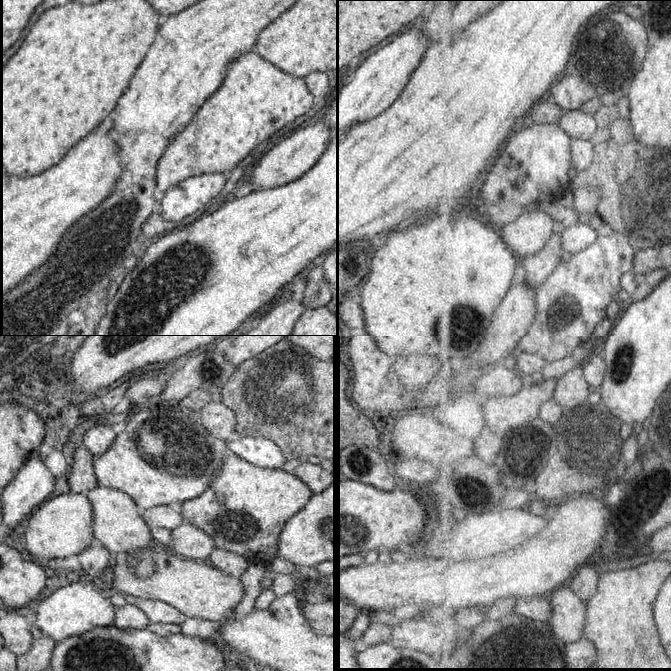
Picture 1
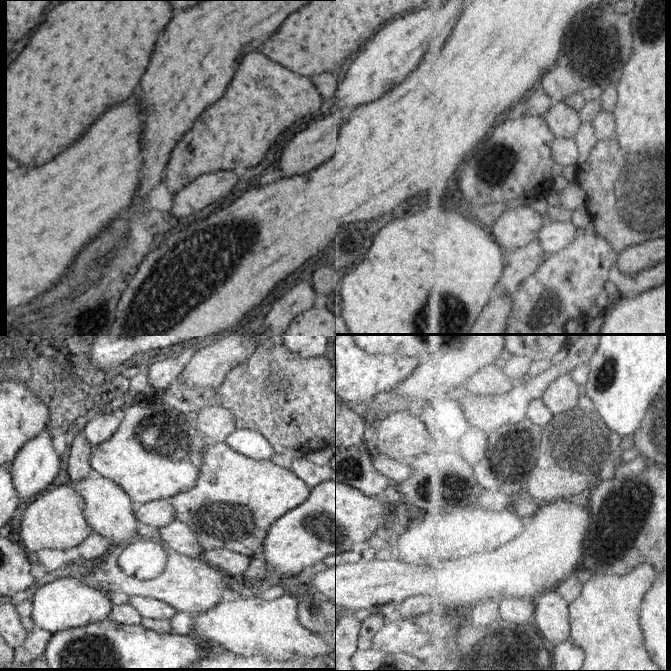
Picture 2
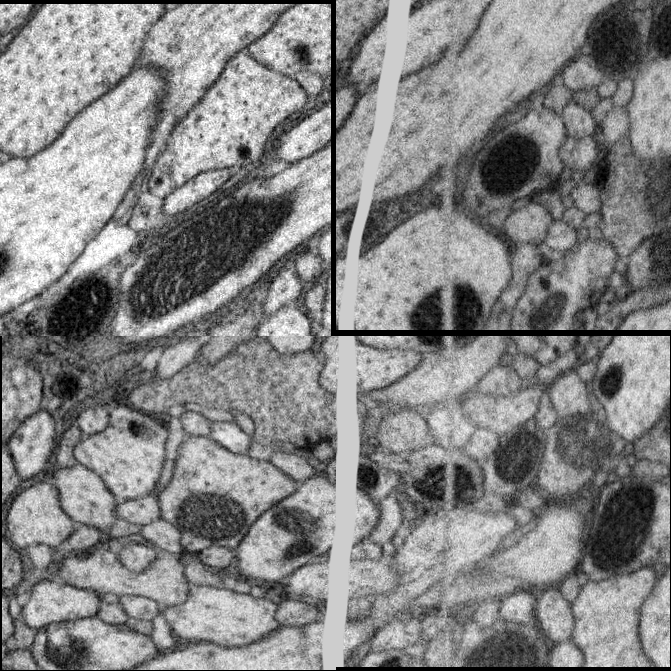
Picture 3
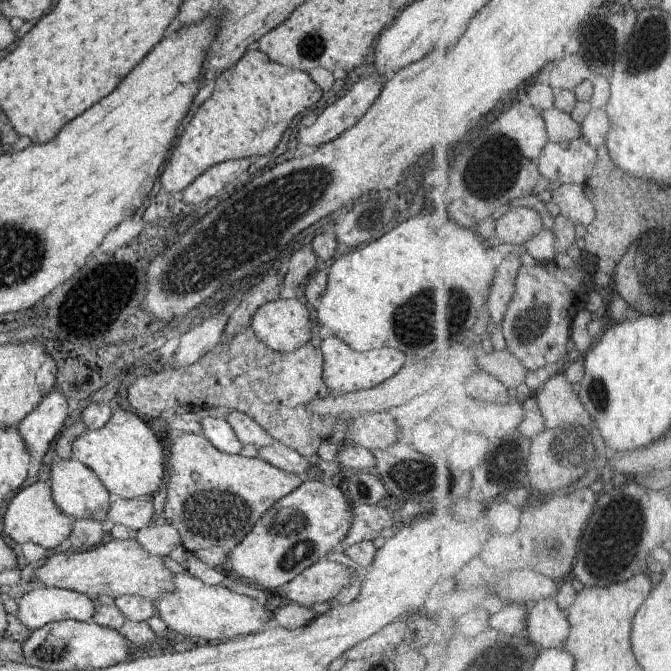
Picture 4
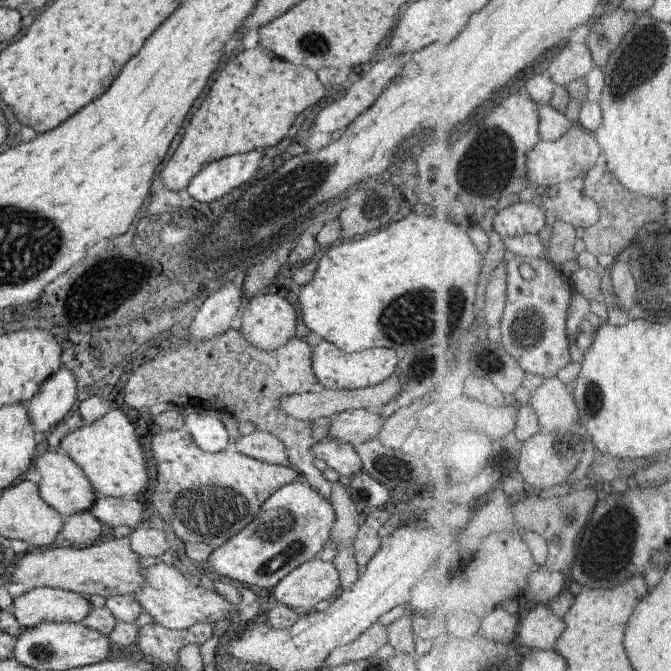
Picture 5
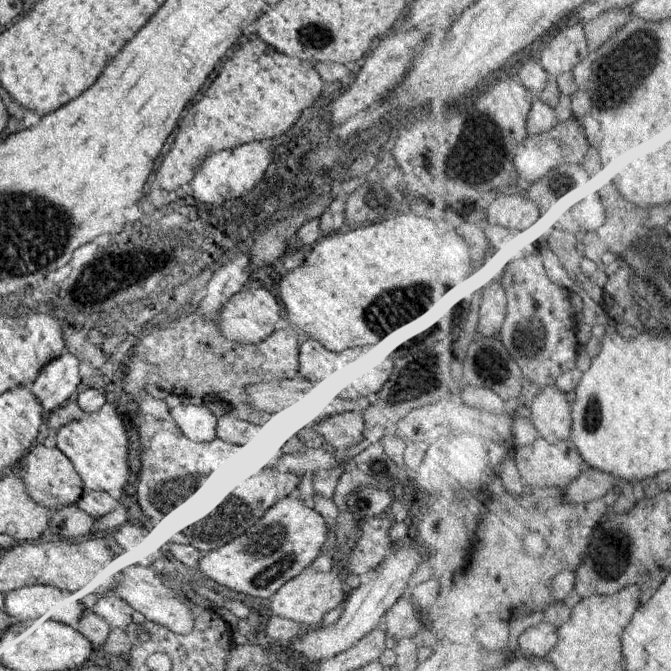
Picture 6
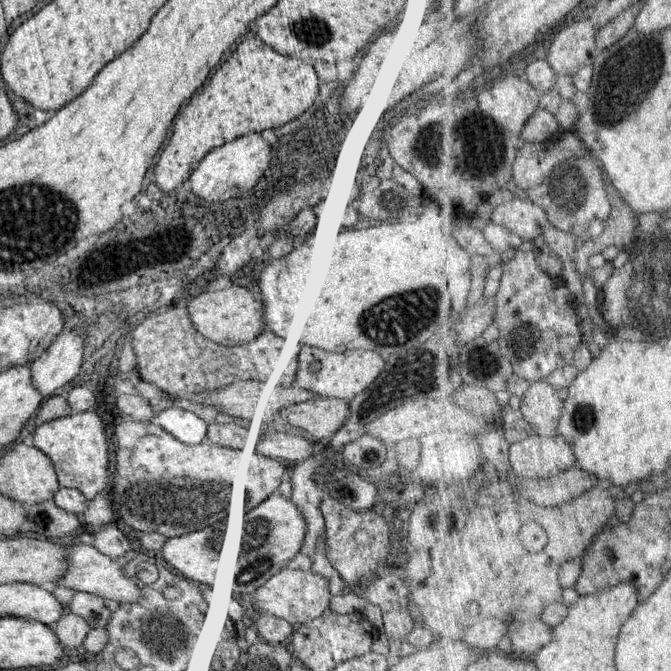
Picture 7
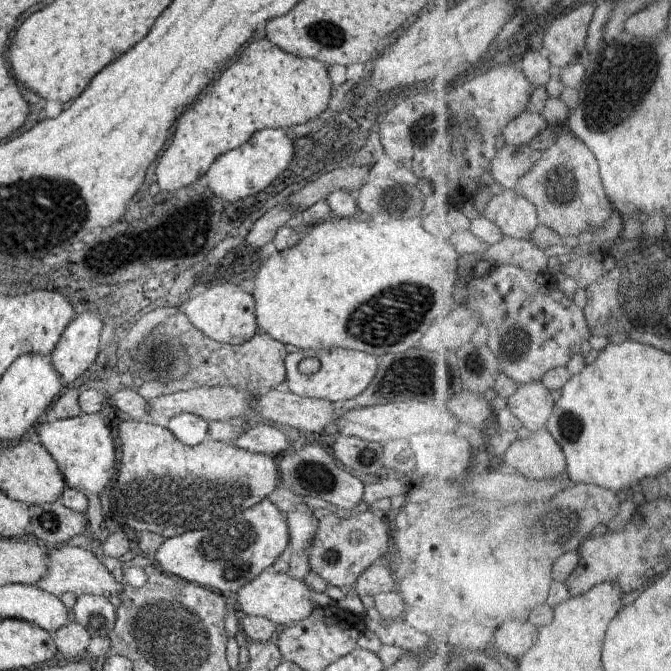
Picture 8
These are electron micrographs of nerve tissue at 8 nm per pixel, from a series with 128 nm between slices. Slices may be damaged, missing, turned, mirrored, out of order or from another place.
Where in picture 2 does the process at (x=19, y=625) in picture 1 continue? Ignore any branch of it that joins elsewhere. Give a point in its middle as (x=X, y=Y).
(x=10, y=631)

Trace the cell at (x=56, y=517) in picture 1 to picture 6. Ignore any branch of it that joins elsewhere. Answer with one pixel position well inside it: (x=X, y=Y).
(x=6, y=507)

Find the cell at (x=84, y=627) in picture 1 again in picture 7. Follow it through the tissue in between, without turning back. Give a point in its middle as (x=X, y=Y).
(x=23, y=600)

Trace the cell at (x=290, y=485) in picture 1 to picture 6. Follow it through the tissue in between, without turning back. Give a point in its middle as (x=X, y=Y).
(x=183, y=486)

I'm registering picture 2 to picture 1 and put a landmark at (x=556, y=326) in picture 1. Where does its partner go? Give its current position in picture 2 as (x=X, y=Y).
(x=547, y=322)

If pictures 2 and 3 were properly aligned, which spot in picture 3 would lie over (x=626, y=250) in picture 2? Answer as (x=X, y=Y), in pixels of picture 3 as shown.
(x=639, y=248)

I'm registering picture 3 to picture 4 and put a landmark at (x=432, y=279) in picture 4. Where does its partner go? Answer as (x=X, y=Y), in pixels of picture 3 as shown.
(x=438, y=274)

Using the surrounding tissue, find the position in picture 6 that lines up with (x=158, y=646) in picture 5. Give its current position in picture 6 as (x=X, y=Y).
(x=162, y=651)

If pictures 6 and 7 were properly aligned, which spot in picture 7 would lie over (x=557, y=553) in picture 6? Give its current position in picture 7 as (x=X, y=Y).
(x=557, y=548)

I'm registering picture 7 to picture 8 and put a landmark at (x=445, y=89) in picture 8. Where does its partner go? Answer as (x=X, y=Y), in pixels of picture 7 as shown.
(x=451, y=91)

